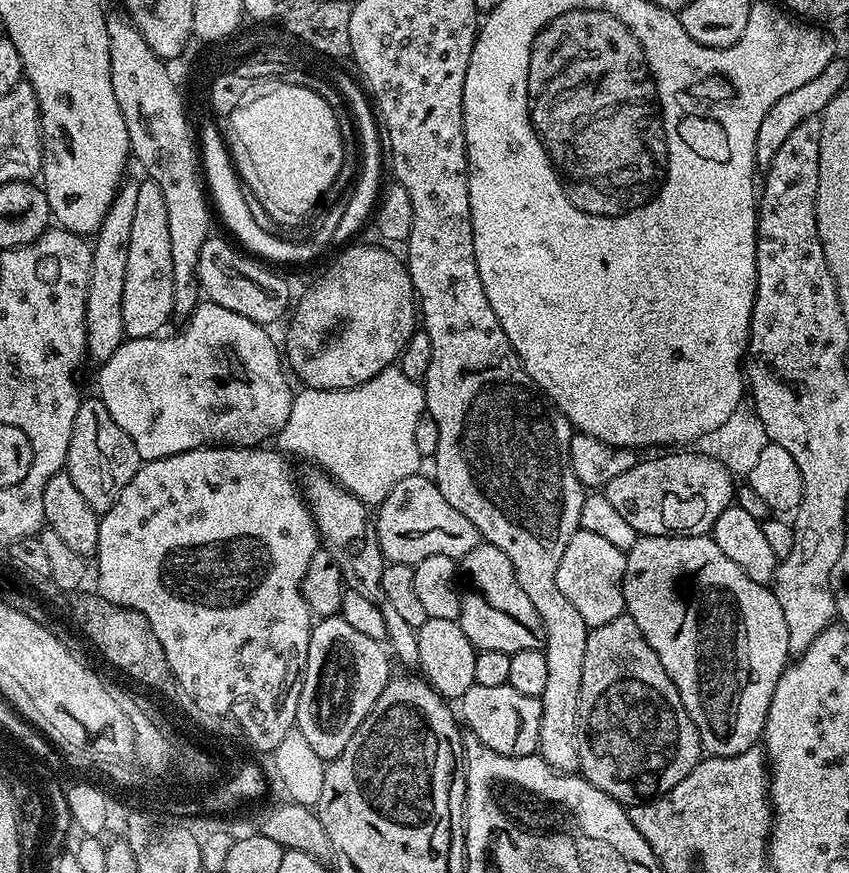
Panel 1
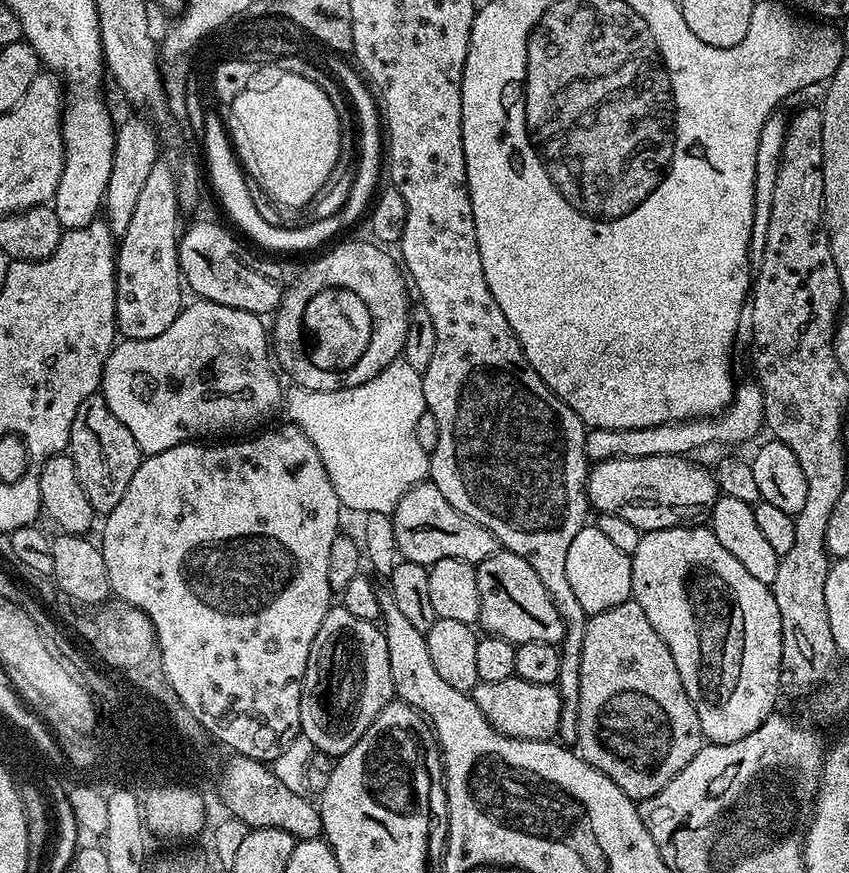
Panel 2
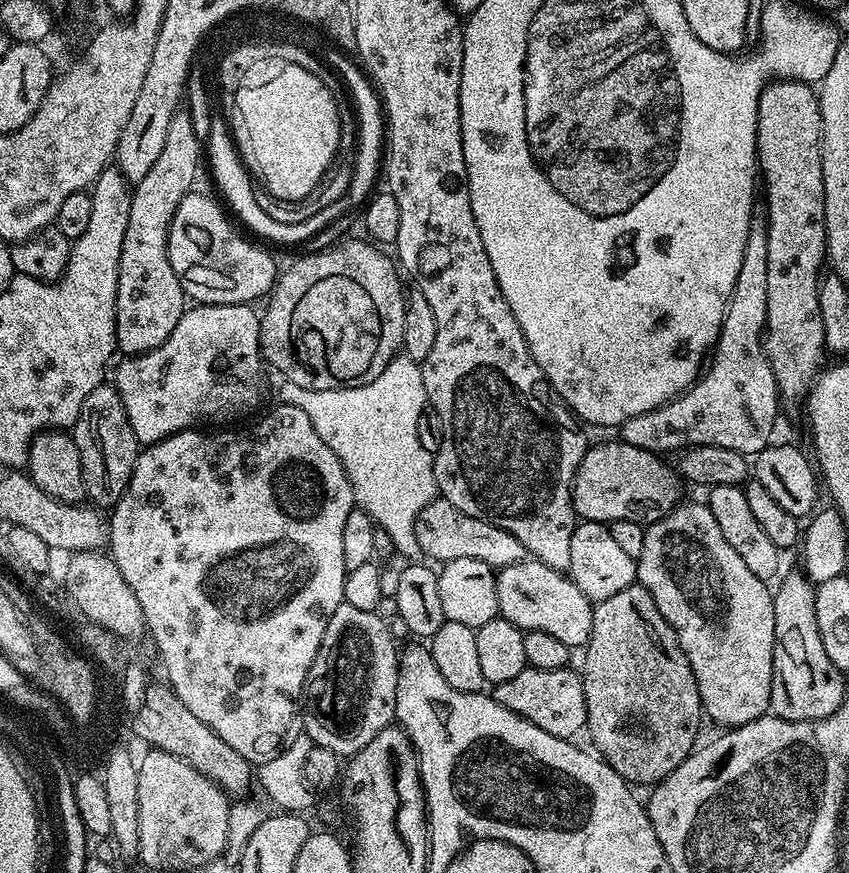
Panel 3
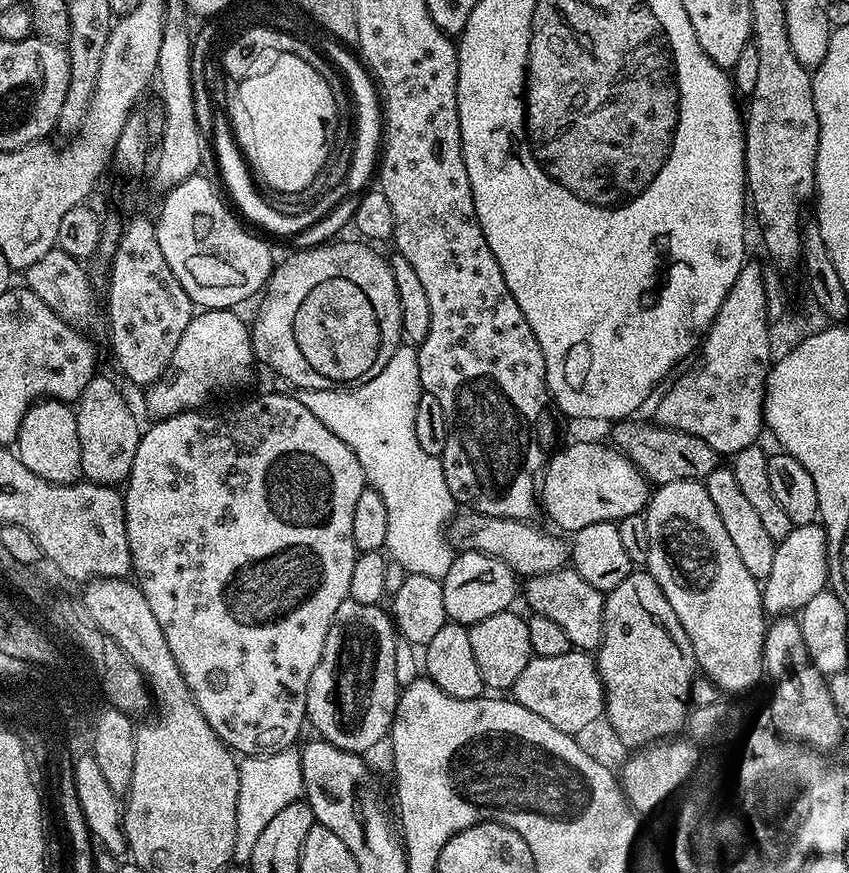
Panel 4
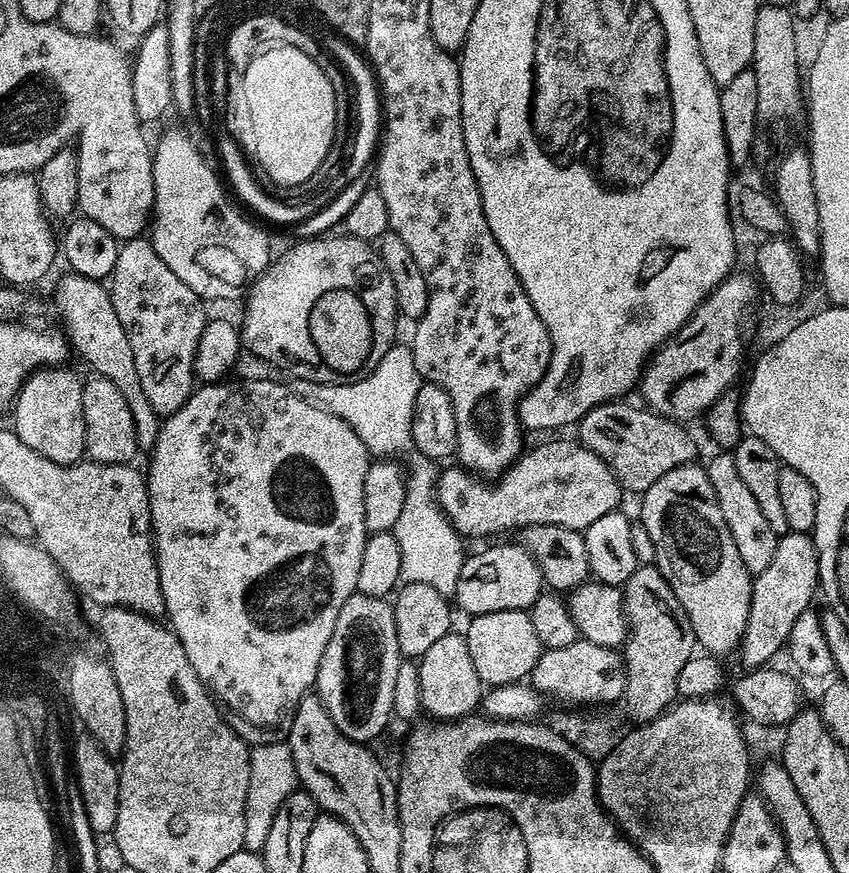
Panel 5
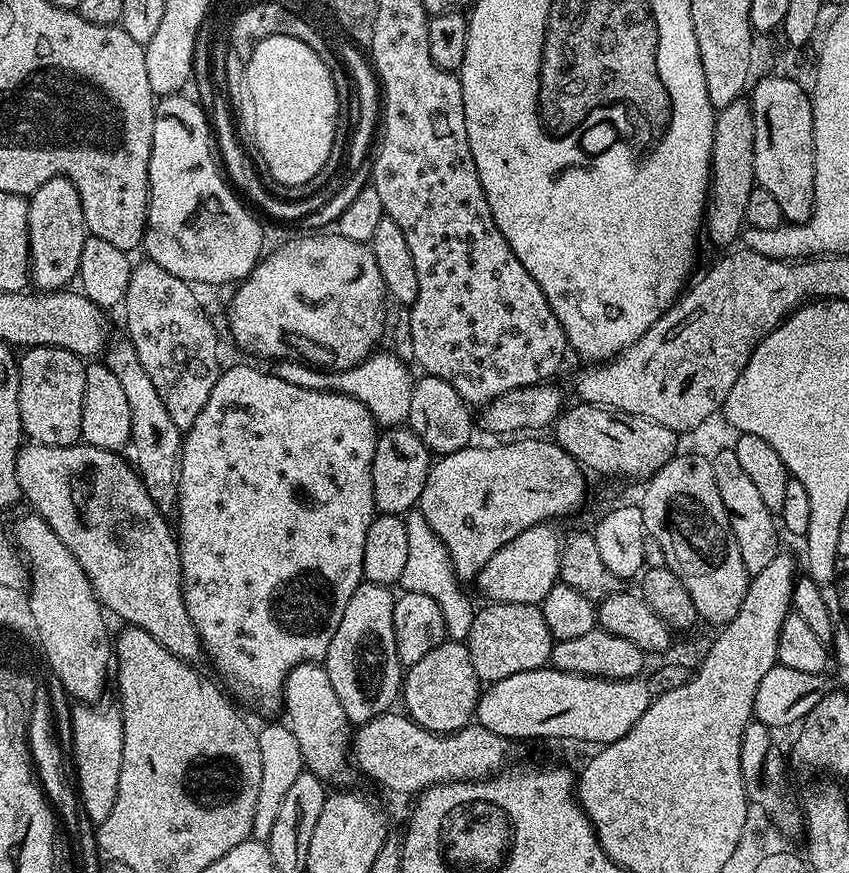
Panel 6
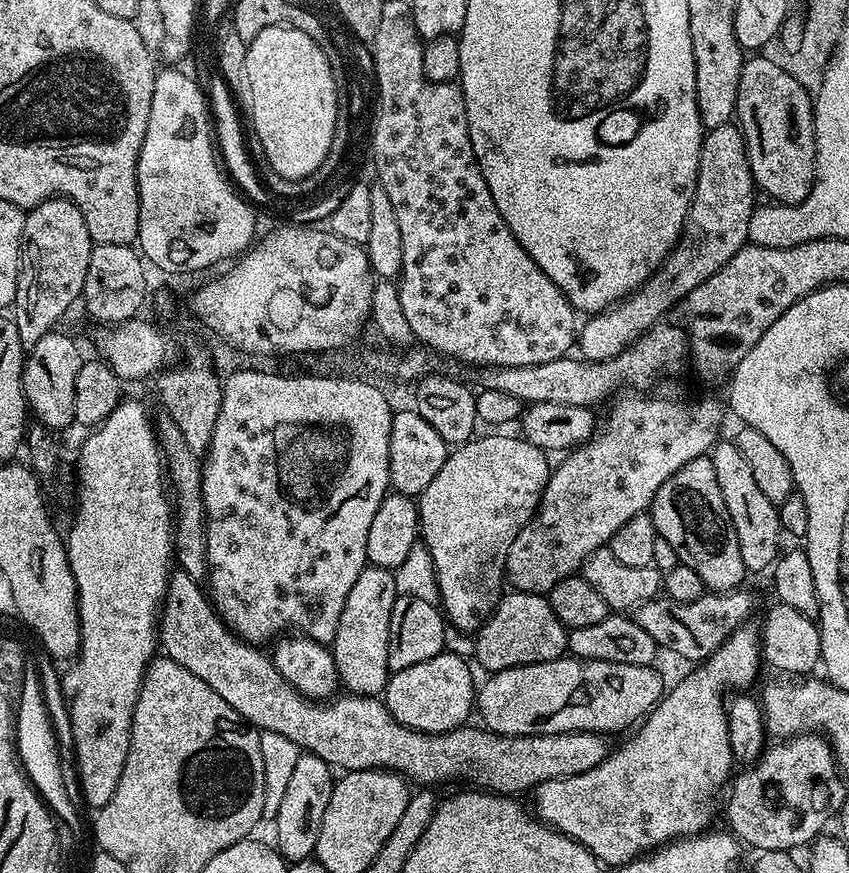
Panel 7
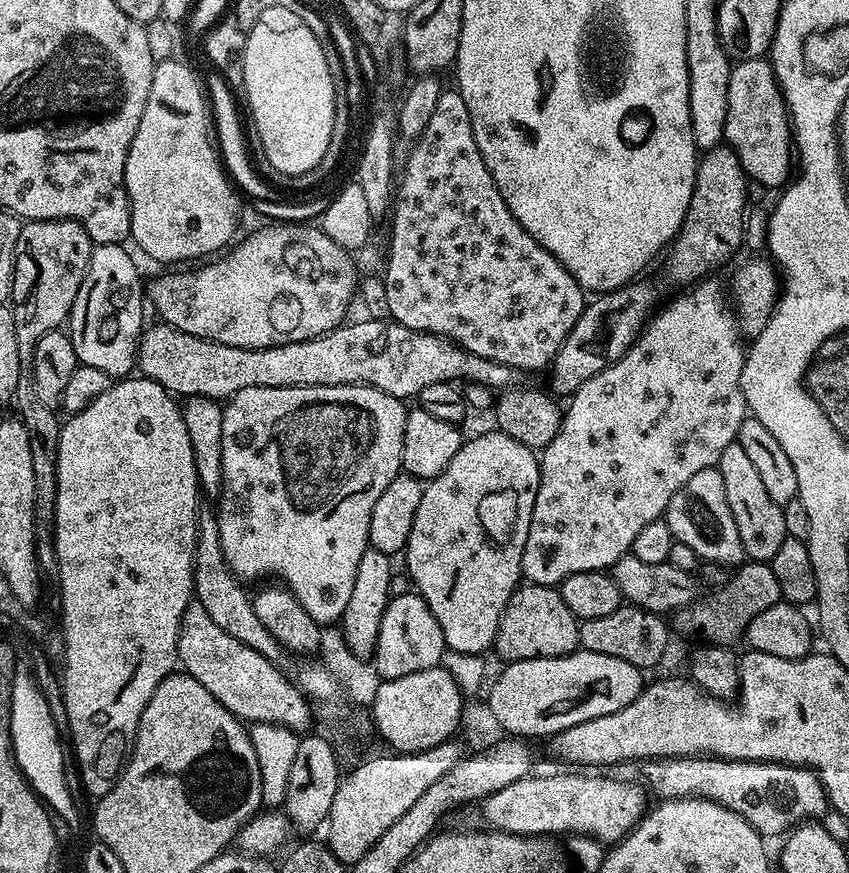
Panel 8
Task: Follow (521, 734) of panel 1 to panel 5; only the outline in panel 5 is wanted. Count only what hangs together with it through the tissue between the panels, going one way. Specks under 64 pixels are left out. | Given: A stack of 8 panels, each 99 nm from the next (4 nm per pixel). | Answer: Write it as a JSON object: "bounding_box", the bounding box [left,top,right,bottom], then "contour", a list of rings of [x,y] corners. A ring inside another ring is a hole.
{"bounding_box":[530,639,626,706],"contour":[[[582,639],[570,642],[570,646],[543,649],[530,677],[532,688],[541,697],[549,696],[550,699],[557,700],[560,703],[557,705],[560,706],[570,706],[566,704],[612,704],[615,700],[617,703],[623,697],[625,682],[626,670],[624,669],[623,655],[615,648],[594,646],[594,642]]]}

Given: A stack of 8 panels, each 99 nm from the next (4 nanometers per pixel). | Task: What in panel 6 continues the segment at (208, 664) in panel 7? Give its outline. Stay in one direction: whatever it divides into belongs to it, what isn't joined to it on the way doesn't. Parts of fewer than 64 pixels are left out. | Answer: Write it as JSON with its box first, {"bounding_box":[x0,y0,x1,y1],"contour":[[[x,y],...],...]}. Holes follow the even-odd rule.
{"bounding_box":[16,442,510,797],"contour":[[[28,442],[21,447],[20,453],[16,456],[16,477],[20,483],[23,499],[32,503],[31,511],[42,517],[50,526],[50,530],[54,530],[54,534],[58,534],[58,538],[62,538],[62,542],[68,547],[70,554],[74,554],[74,558],[78,558],[78,566],[82,566],[82,570],[88,576],[94,594],[101,605],[109,613],[112,611],[118,619],[124,620],[120,622],[125,625],[146,630],[146,634],[150,634],[150,638],[154,638],[154,642],[162,642],[162,646],[166,646],[166,650],[170,650],[170,654],[174,654],[180,660],[195,661],[195,656],[201,655],[202,645],[198,630],[194,626],[194,622],[190,622],[190,614],[186,610],[184,587],[182,586],[182,566],[180,565],[180,546],[174,535],[173,525],[170,523],[169,517],[160,512],[158,506],[154,506],[146,486],[136,474],[135,467],[127,459],[124,461],[119,460],[120,458],[117,453],[107,452],[83,442],[77,442],[70,446],[46,446],[45,444]],[[389,710],[381,716],[370,718],[370,722],[359,725],[351,733],[350,760],[355,767],[356,764],[360,767],[362,775],[377,780],[382,787],[389,788],[392,792],[401,792],[402,795],[411,797],[436,784],[450,784],[454,780],[486,780],[496,775],[509,763],[508,746],[510,744],[507,739],[491,733],[477,722],[469,723],[467,728],[460,728],[457,732],[441,734],[418,726],[403,711]]]}

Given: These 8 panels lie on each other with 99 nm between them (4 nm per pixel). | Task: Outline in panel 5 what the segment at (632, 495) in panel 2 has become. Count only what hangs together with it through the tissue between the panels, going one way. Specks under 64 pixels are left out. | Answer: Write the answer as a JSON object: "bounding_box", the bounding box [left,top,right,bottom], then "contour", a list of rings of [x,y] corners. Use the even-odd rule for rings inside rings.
{"bounding_box":[436,440,622,537],"contour":[[[548,440],[537,448],[521,451],[503,476],[489,482],[466,468],[453,466],[436,478],[436,500],[444,516],[461,537],[496,536],[511,528],[523,530],[532,524],[563,524],[583,532],[602,514],[621,507],[622,487],[610,466],[586,445],[572,440]]]}

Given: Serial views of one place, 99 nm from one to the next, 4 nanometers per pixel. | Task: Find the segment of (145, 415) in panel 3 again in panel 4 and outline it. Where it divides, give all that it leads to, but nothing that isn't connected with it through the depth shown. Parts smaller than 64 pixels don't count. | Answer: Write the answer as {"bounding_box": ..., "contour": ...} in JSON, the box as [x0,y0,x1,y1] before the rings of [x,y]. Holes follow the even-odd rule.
{"bounding_box":[147,308,254,417],"contour":[[[209,308],[193,315],[190,326],[186,326],[186,334],[182,334],[182,342],[178,342],[178,350],[174,350],[171,370],[147,385],[148,408],[153,417],[203,409],[211,396],[228,392],[251,378],[254,365],[252,333],[238,313],[227,308]]]}

